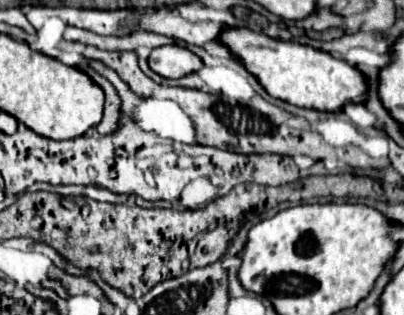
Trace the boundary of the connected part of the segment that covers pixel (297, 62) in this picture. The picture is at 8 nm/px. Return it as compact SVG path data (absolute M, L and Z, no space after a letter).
M228 27L218 35L218 41L228 47L266 93L276 99L318 111L338 111L342 105L366 97L366 77L356 67L332 57L330 53L294 41L272 39L248 27Z

